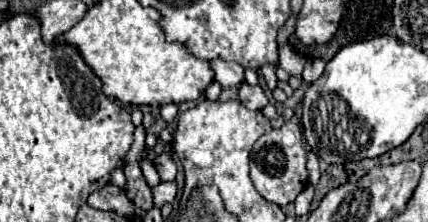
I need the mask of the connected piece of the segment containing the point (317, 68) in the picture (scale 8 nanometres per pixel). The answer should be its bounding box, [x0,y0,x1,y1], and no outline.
[303,58,325,84]

